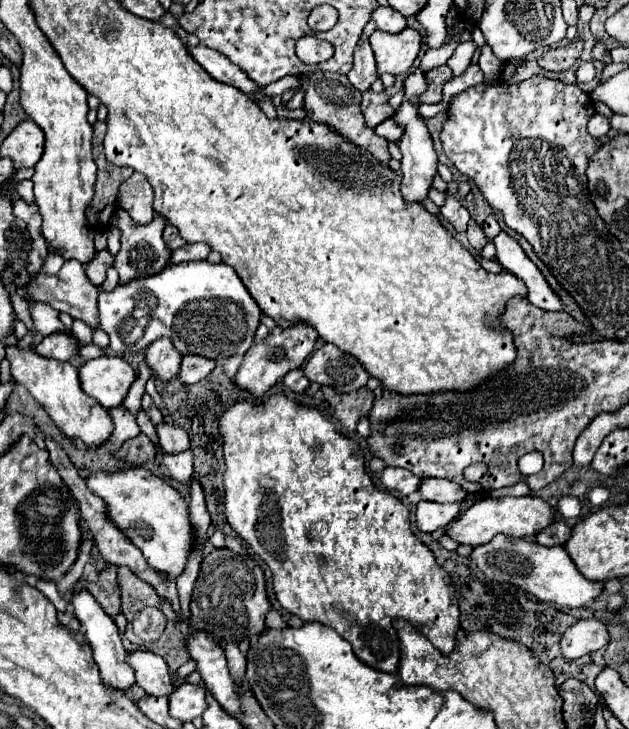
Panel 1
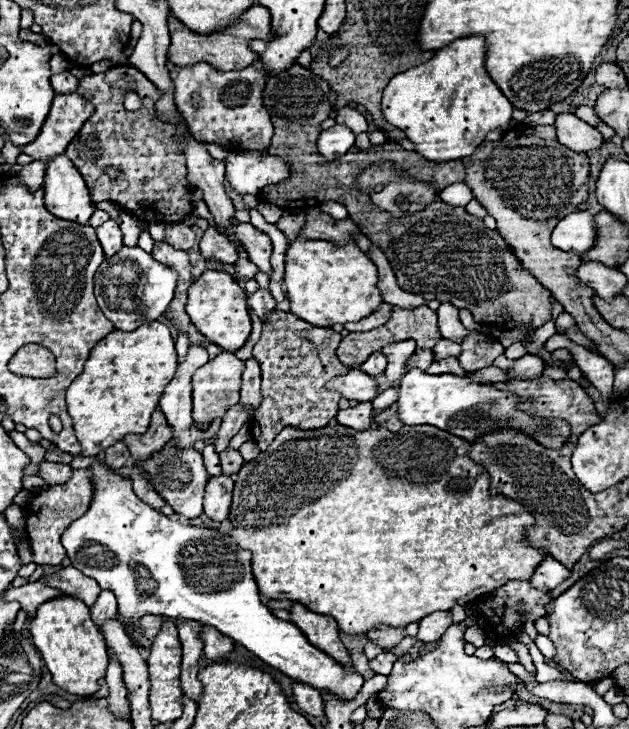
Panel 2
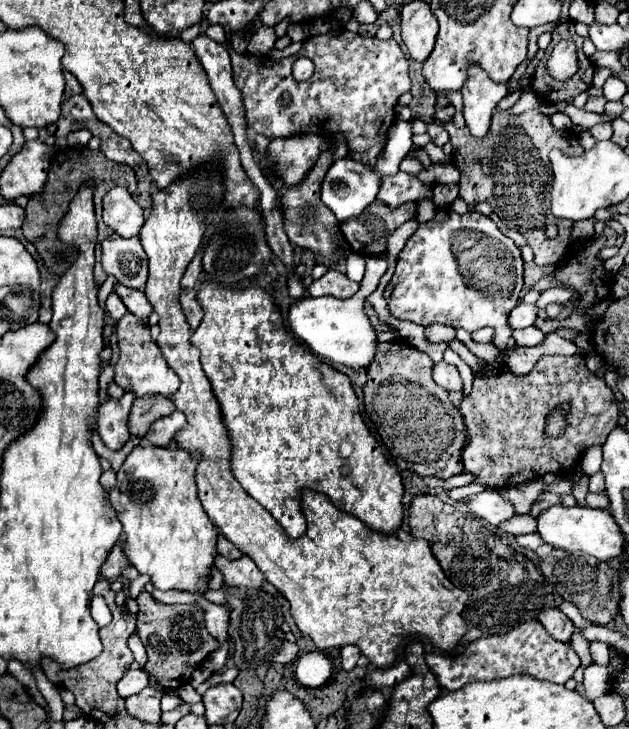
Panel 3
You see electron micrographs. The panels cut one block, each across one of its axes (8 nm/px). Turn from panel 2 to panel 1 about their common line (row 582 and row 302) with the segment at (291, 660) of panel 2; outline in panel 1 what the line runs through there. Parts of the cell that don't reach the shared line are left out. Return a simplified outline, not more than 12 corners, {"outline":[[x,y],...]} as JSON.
{"outline":[[224,262],[168,264],[100,290],[118,356],[166,336],[246,354],[262,316]]}

